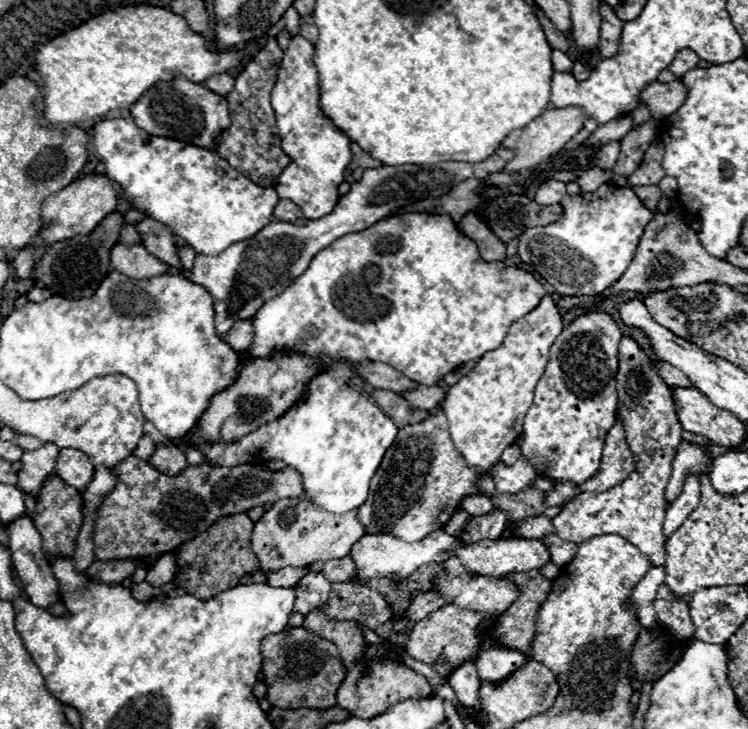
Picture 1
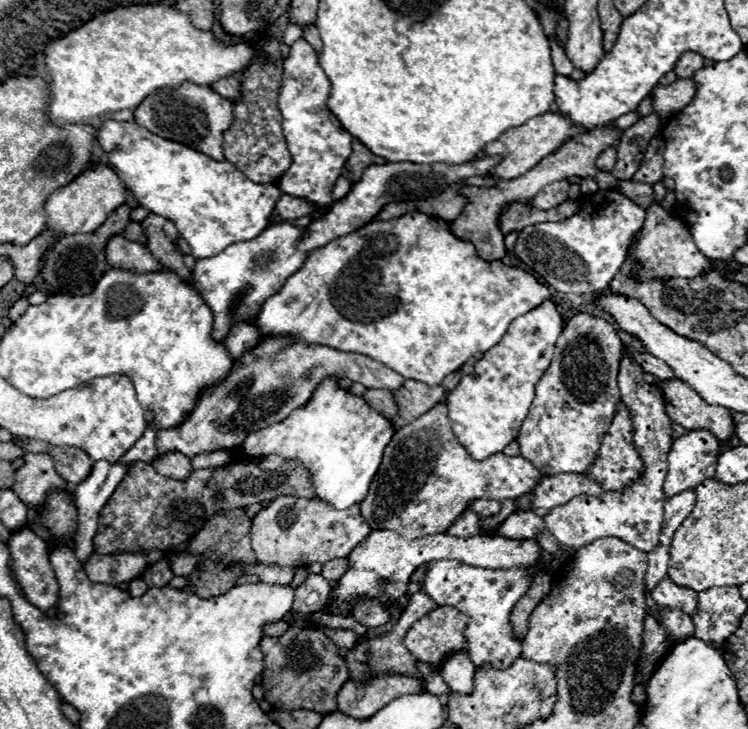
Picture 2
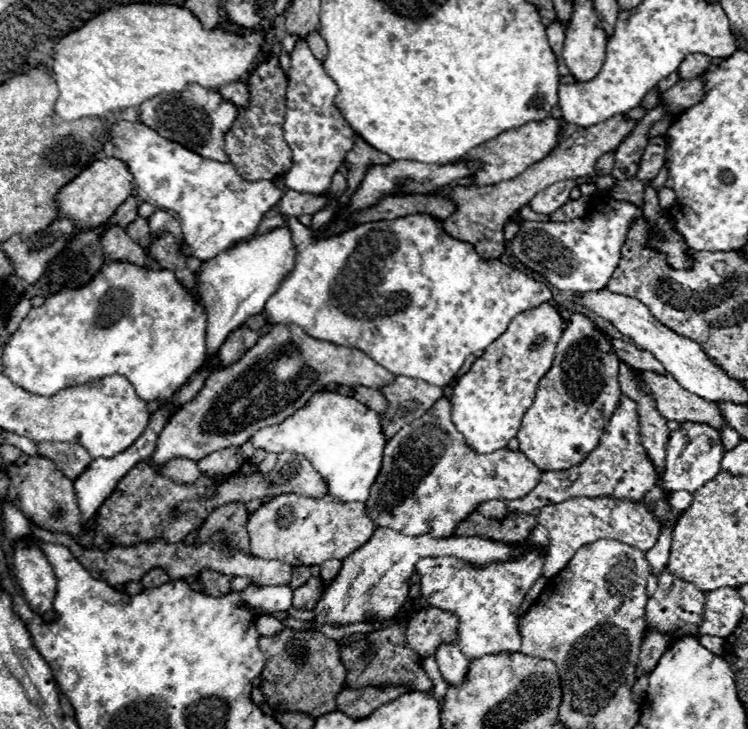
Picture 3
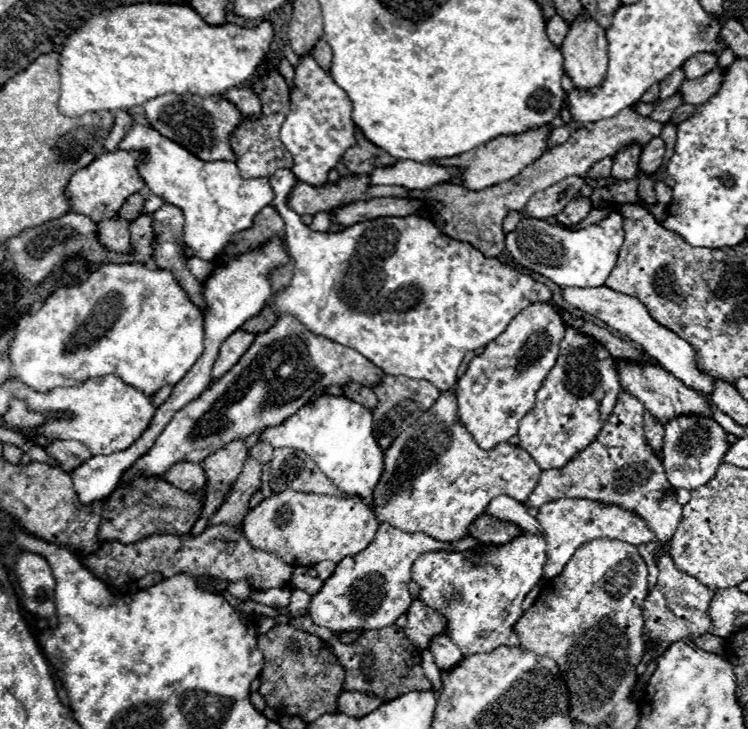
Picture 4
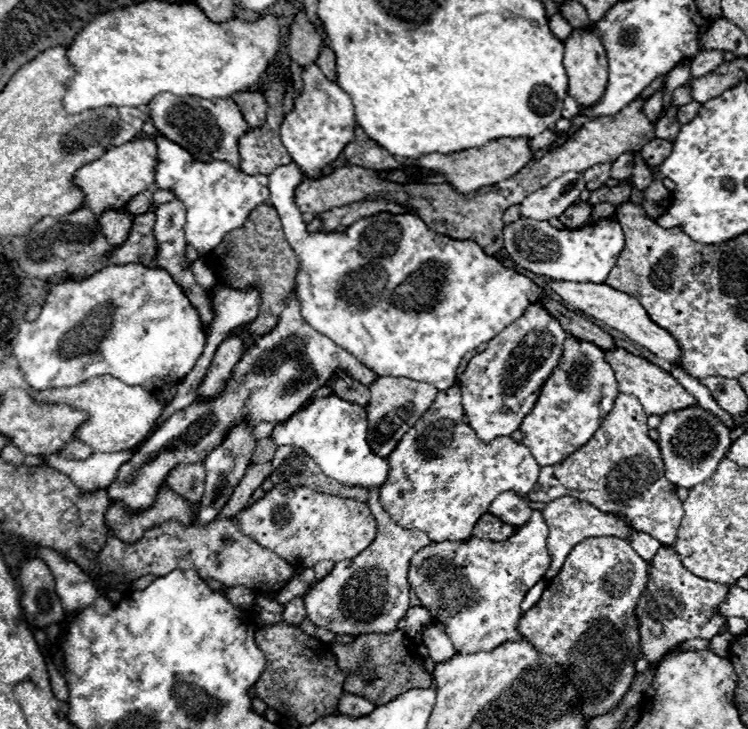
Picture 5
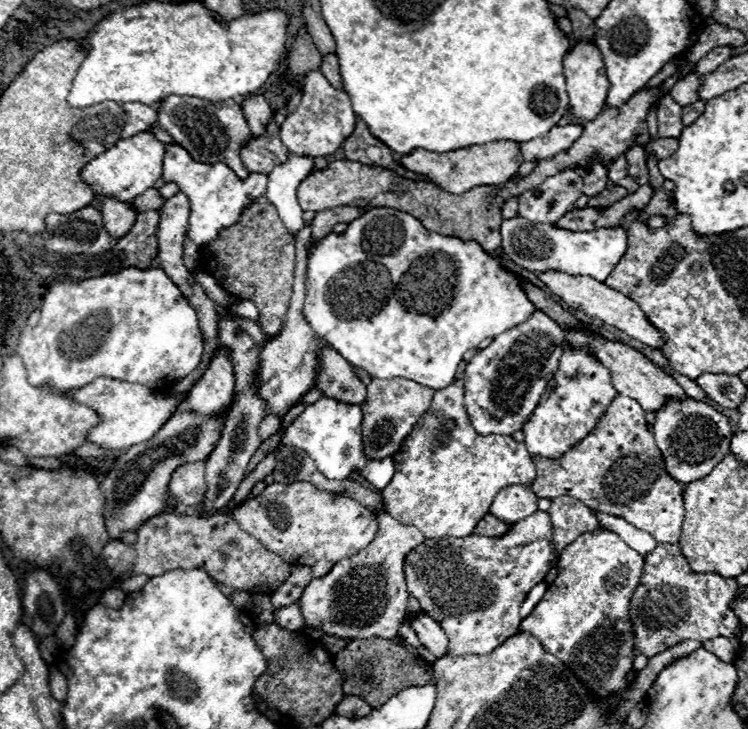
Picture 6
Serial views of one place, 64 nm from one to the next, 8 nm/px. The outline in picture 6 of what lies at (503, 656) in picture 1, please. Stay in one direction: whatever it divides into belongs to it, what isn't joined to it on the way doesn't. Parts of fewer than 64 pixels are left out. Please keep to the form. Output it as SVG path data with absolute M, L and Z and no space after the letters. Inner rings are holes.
M534 512L530 518L516 522L510 530L500 538L476 536L470 538L426 538L418 548L406 554L406 588L410 596L420 602L420 608L430 614L442 630L446 630L450 656L462 654L488 654L496 646L500 646L506 638L518 634L518 626L522 622L518 610L526 600L528 592L544 580L544 576L556 566L558 556L552 546L552 522L548 512Z

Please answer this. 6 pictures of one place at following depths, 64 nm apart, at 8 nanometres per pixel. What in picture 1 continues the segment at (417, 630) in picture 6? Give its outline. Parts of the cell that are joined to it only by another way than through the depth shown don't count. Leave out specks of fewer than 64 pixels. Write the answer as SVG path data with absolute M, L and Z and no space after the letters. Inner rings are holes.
M462 662L446 680L452 690L456 692L458 700L466 706L478 706L478 688L480 678L476 672L476 666L472 662Z

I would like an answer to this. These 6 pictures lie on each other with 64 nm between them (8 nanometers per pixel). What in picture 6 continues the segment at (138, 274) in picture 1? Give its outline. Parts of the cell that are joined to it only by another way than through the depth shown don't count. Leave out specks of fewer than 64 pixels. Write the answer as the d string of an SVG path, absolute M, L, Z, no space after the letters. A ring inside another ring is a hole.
M102 198L100 210L104 216L104 226L114 238L122 238L138 216L138 210L134 210L132 202L118 202L116 198Z

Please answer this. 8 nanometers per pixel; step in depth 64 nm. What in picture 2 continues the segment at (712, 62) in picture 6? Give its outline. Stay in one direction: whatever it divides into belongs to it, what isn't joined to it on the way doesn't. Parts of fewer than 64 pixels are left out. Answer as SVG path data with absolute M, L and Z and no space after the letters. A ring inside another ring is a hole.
M686 52L680 56L680 60L674 66L674 72L678 78L692 78L694 72L704 68L704 58L694 52Z

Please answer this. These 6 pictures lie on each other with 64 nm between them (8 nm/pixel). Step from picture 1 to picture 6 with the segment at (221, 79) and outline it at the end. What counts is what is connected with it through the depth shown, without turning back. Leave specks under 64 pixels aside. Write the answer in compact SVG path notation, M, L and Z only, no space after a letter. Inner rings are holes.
M252 96L248 100L242 102L242 112L246 116L246 122L252 130L252 136L262 136L270 118L272 118L272 108L270 104L264 100L264 96Z

